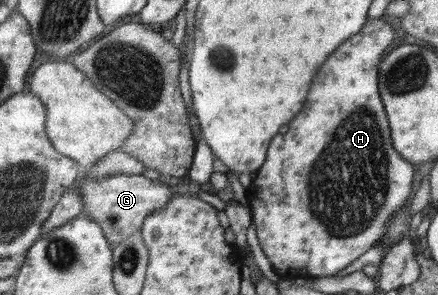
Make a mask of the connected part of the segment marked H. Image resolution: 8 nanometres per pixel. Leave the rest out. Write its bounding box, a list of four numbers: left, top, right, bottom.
[245,16,417,278]

